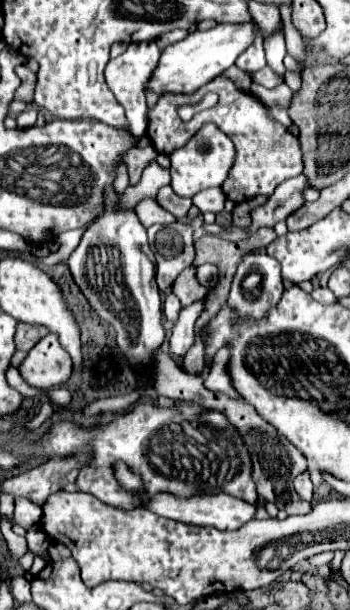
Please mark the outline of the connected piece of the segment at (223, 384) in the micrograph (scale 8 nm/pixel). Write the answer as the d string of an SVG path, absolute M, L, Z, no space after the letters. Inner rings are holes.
M223 348L215 354L215 362L211 364L211 368L207 372L209 376L205 378L205 386L213 392L223 392L231 398L239 398L235 394L235 388L231 386L231 378L227 378L227 366L225 366L227 364L227 354L229 354L227 348Z

